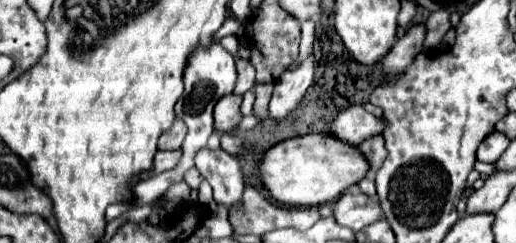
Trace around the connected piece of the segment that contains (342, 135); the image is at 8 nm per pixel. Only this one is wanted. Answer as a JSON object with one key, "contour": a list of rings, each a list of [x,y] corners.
{"contour":[[[351,105],[333,119],[331,133],[345,143],[359,145],[363,139],[383,133],[383,119],[367,113],[361,105]]]}

